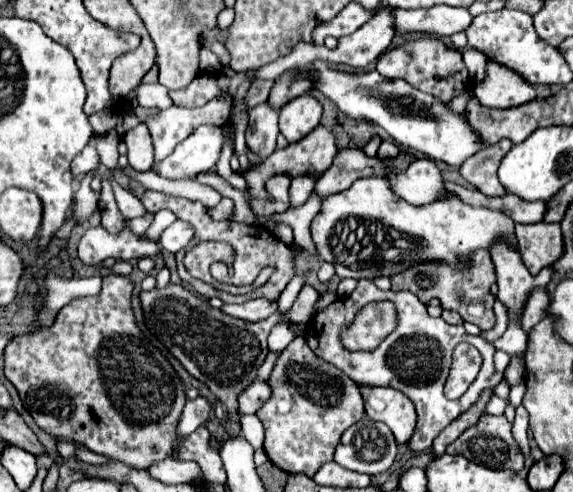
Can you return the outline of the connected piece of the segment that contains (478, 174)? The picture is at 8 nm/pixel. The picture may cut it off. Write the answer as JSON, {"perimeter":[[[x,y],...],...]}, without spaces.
{"perimeter":[[[499,140],[493,146],[485,146],[477,156],[471,156],[463,166],[461,174],[473,186],[477,186],[487,196],[505,196],[505,188],[497,178],[497,168],[503,156],[511,150],[511,140]]]}

